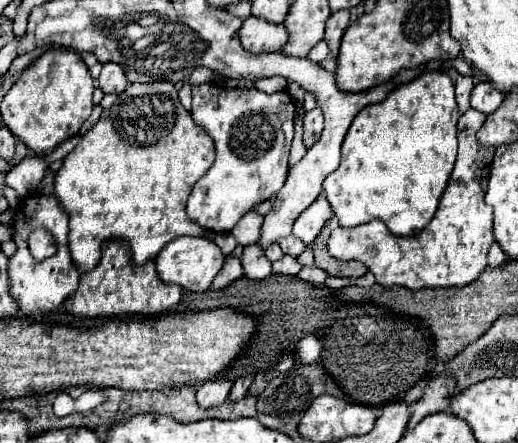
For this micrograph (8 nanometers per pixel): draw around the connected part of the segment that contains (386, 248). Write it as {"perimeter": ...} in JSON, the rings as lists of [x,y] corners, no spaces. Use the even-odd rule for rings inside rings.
{"perimeter":[[[468,110],[457,124],[458,158],[442,194],[434,220],[426,230],[416,236],[394,236],[382,220],[374,220],[356,228],[334,228],[328,240],[330,254],[338,260],[360,260],[374,274],[382,286],[404,286],[410,290],[420,288],[448,288],[466,286],[474,282],[488,266],[488,250],[494,244],[492,234],[492,210],[484,202],[488,188],[490,162],[494,150],[482,146],[476,140],[476,132],[484,124],[484,114]]]}

